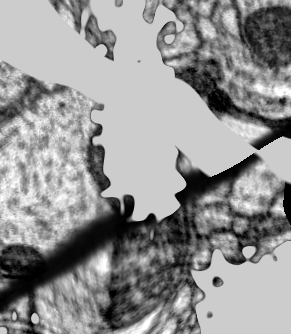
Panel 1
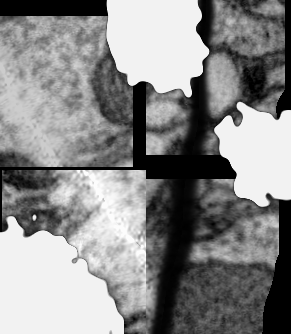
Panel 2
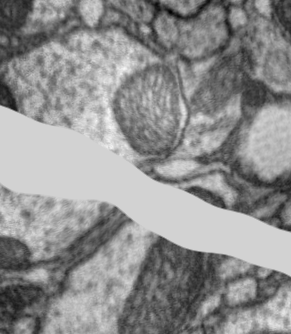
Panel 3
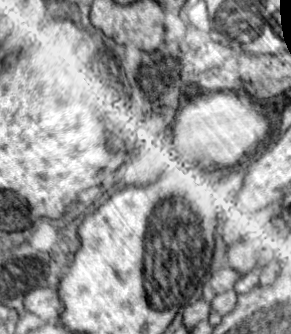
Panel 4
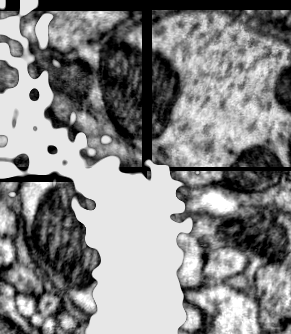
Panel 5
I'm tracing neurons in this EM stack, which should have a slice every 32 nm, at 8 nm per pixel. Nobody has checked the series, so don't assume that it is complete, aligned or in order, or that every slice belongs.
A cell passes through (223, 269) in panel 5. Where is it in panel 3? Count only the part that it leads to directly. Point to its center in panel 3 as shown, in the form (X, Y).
(22, 328)

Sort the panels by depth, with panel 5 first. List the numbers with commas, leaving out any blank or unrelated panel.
5, 4, 2, 1, 3

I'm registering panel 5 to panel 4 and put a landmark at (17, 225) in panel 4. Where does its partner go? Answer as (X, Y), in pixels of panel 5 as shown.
(247, 184)

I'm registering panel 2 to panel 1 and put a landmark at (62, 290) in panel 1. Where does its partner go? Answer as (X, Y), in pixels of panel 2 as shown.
(96, 241)

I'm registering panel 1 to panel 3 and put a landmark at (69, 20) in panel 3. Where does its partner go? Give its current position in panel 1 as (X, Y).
(31, 89)

